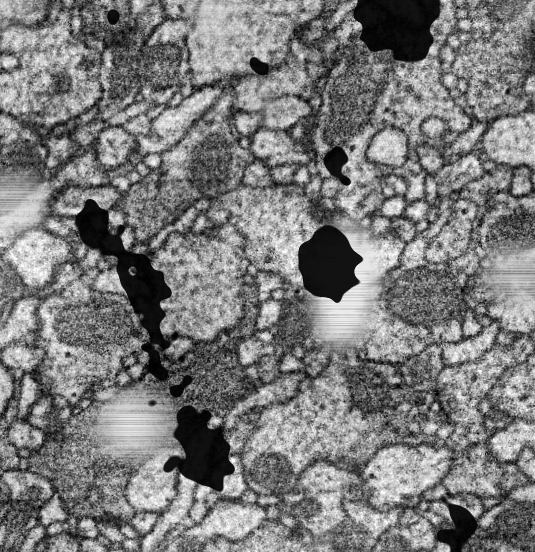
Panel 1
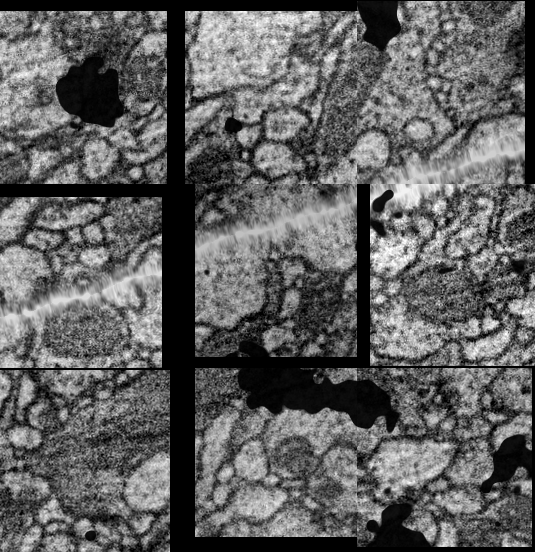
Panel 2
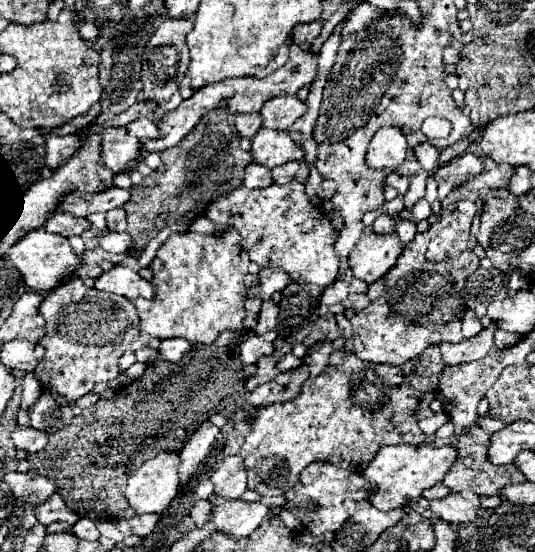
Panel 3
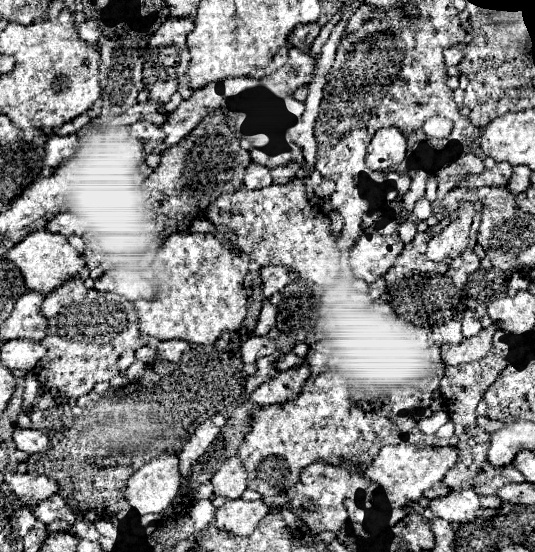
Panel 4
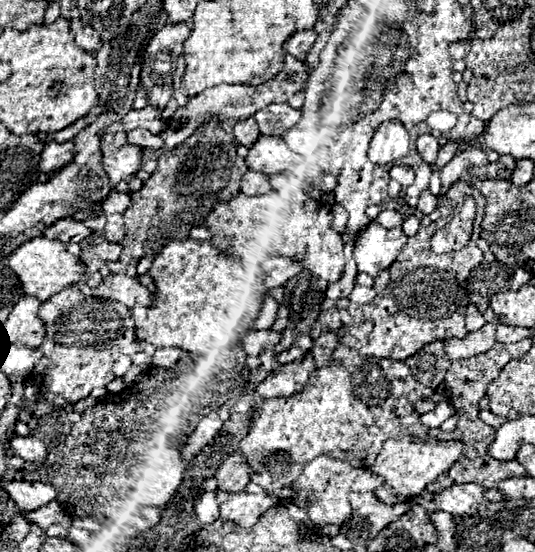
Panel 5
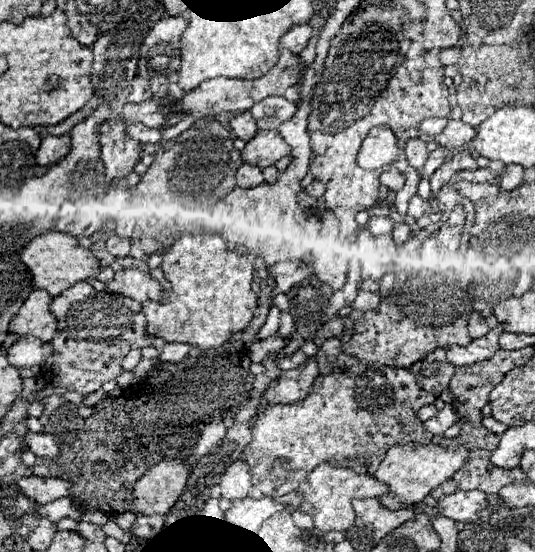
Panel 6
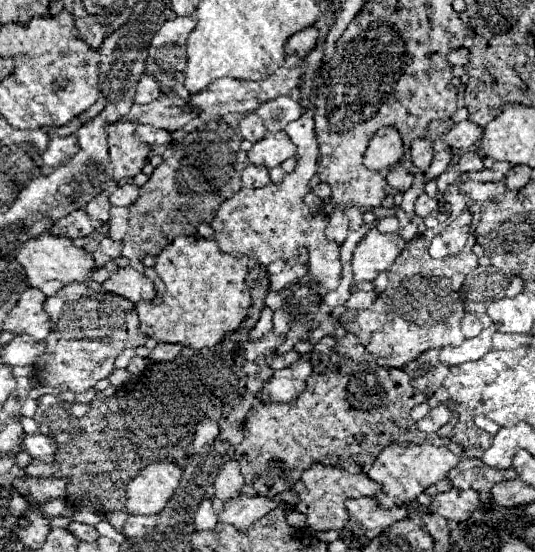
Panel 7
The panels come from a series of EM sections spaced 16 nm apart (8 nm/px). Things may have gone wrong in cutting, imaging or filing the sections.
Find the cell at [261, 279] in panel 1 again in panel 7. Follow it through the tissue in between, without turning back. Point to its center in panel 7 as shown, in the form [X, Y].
[281, 274]

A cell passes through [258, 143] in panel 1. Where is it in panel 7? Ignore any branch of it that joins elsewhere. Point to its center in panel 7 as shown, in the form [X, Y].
[276, 147]

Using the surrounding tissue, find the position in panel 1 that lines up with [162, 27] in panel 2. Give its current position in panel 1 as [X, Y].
[180, 15]

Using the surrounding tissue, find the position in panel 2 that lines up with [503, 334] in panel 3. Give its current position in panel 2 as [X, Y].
[522, 330]

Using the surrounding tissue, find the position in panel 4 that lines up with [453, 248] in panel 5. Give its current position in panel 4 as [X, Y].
[449, 254]

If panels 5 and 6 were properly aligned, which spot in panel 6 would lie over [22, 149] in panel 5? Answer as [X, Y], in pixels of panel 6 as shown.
[19, 142]

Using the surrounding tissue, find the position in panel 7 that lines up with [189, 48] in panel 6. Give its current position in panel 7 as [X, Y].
[196, 49]

